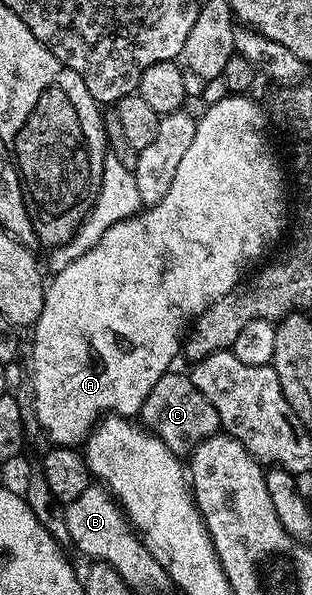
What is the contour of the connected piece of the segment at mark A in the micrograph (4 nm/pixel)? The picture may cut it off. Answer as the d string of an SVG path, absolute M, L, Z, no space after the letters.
M228 95L227 97L219 100L214 105L208 106L204 110L205 114L200 114L197 122L197 130L195 131L195 139L191 139L191 147L187 147L187 151L183 151L183 160L179 162L179 167L175 171L175 183L171 183L171 191L167 191L167 195L163 195L163 199L159 199L159 203L148 206L144 211L138 211L133 216L123 219L119 223L115 223L109 230L103 235L103 239L99 239L99 243L95 243L95 247L91 247L91 251L87 251L83 255L79 255L79 259L62 264L61 270L54 275L53 281L48 282L45 291L45 302L43 303L43 311L39 315L37 322L32 325L31 333L33 333L33 409L37 412L37 421L41 424L41 429L47 436L53 440L54 446L67 445L70 447L77 447L84 442L85 438L93 432L93 429L97 425L97 422L101 420L103 415L116 415L118 417L128 417L130 419L136 418L141 412L143 403L147 399L147 395L151 395L151 391L155 387L155 383L159 383L159 379L163 374L170 372L172 363L183 349L183 338L186 336L187 330L192 326L194 320L199 315L203 315L203 311L210 309L215 302L223 295L227 295L231 292L236 285L240 285L243 280L243 274L245 268L248 267L252 261L257 261L265 253L265 248L268 245L273 245L281 237L281 232L286 232L287 229L287 217L285 221L285 177L281 174L281 165L277 162L275 154L269 150L269 141L265 138L265 113L261 110L261 105L257 101L252 101L252 96L249 95Z

